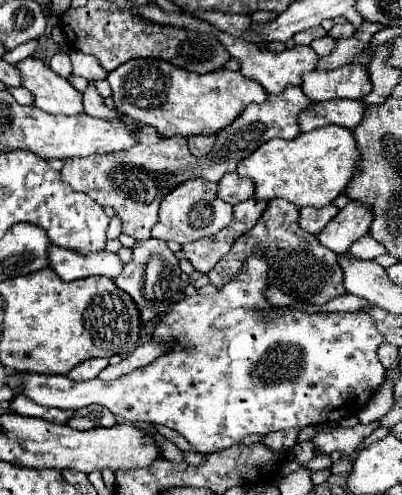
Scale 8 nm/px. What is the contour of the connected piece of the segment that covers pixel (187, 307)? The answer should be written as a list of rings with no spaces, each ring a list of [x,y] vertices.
[[[256,249],[252,251],[252,255],[248,255],[242,263],[240,275],[234,277],[230,283],[226,283],[222,289],[218,289],[214,295],[192,295],[192,297],[182,297],[178,303],[172,305],[172,309],[168,313],[164,313],[164,317],[154,325],[150,339],[158,345],[168,345],[168,351],[164,355],[160,355],[158,359],[154,359],[154,363],[148,363],[146,367],[138,367],[126,375],[122,375],[122,379],[114,379],[114,381],[102,381],[102,379],[92,379],[92,381],[72,381],[68,375],[24,375],[24,393],[34,399],[40,405],[46,407],[58,407],[58,409],[70,409],[76,411],[80,407],[86,405],[102,405],[108,407],[116,417],[128,421],[128,423],[136,423],[136,421],[144,421],[144,423],[156,423],[156,425],[164,425],[170,427],[174,431],[178,431],[182,437],[186,437],[186,441],[202,455],[214,453],[214,451],[222,451],[228,449],[232,445],[238,445],[246,435],[266,435],[270,431],[280,431],[280,429],[292,429],[292,427],[308,427],[308,425],[324,425],[330,421],[340,421],[344,417],[356,415],[366,403],[368,399],[380,389],[380,383],[384,383],[384,375],[386,369],[382,367],[380,359],[378,359],[378,347],[384,343],[382,335],[378,333],[378,329],[374,327],[374,321],[364,313],[304,313],[304,311],[288,311],[288,313],[276,313],[276,309],[266,301],[264,291],[268,289],[268,263],[266,263],[266,251],[264,249]]]

